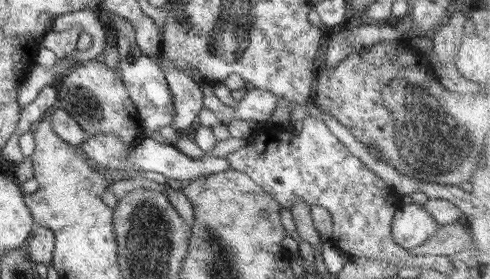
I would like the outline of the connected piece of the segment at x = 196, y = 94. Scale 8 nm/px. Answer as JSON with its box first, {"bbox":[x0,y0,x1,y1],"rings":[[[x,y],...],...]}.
{"bbox":[156,60,203,134],"rings":[[[156,60],[163,69],[172,94],[175,108],[173,128],[179,134],[185,133],[187,128],[191,128],[197,122],[197,116],[203,110],[203,90],[183,70],[177,70],[169,60]]]}

